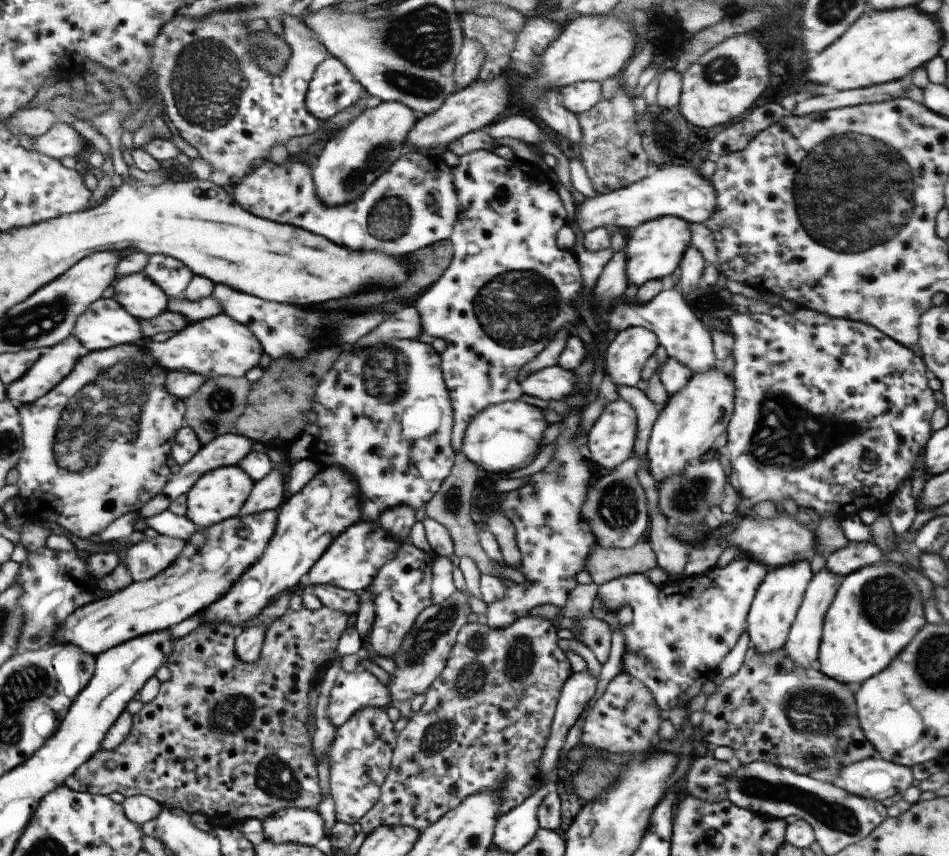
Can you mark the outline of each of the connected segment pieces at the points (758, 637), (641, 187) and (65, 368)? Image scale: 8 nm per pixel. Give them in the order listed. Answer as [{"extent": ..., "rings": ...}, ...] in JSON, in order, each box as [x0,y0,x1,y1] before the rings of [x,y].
[{"extent":[746,560,813,655],"rings":[[[808,560],[768,570],[766,579],[755,593],[747,617],[746,631],[750,635],[750,645],[758,655],[768,655],[785,647],[797,611],[802,605],[807,585],[813,576]]]},{"extent":[575,166,715,233],"rings":[[[668,166],[656,172],[651,171],[643,180],[628,187],[585,199],[578,204],[575,223],[582,232],[597,227],[616,226],[628,228],[628,233],[646,222],[666,216],[680,218],[686,223],[704,223],[715,212],[715,199],[715,189],[711,186],[710,180],[702,177],[698,170],[682,170],[680,166]]]},{"extent":[7,336,88,407],"rings":[[[68,336],[42,354],[25,376],[7,386],[7,398],[16,407],[34,403],[71,374],[77,363],[88,354],[78,338]]]}]

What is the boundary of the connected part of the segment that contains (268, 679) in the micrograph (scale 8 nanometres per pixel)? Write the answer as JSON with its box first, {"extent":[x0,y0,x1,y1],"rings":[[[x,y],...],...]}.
{"extent":[66,606,350,827],"rings":[[[322,606],[320,610],[310,611],[302,609],[299,612],[286,610],[283,616],[268,626],[265,642],[260,657],[252,663],[244,663],[235,654],[235,638],[237,632],[227,623],[202,623],[196,630],[190,632],[181,640],[172,644],[172,652],[166,658],[165,666],[170,670],[171,676],[168,681],[163,681],[160,693],[152,702],[146,704],[138,714],[133,715],[133,724],[130,733],[124,741],[113,750],[98,750],[87,762],[78,768],[77,773],[72,774],[66,782],[74,791],[87,791],[89,794],[109,795],[113,792],[122,793],[124,797],[145,795],[152,798],[158,805],[178,808],[188,815],[201,812],[210,819],[214,826],[229,827],[247,819],[258,819],[264,821],[272,817],[280,810],[290,808],[316,809],[321,800],[321,789],[317,774],[317,759],[313,752],[313,736],[308,730],[308,718],[313,715],[310,709],[310,698],[308,694],[312,690],[312,682],[316,676],[316,666],[328,666],[332,655],[338,647],[341,635],[347,630],[350,616],[339,611],[331,610]]]}

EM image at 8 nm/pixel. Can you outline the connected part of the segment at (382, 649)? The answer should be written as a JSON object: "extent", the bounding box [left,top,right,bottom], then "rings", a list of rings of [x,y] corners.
{"extent":[363,540,436,660],"rings":[[[407,540],[399,546],[395,556],[378,570],[376,577],[367,587],[373,597],[375,609],[371,632],[364,638],[363,644],[368,650],[370,660],[374,655],[392,658],[412,629],[418,614],[433,605],[431,585],[436,557],[432,550],[426,553]]]}

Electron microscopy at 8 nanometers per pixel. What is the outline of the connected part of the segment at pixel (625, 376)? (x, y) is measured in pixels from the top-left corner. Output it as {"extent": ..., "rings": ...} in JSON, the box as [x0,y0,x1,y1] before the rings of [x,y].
{"extent":[604,327,659,387],"rings":[[[631,327],[618,334],[606,348],[604,372],[617,386],[636,387],[643,369],[659,347],[654,332],[643,327]]]}

